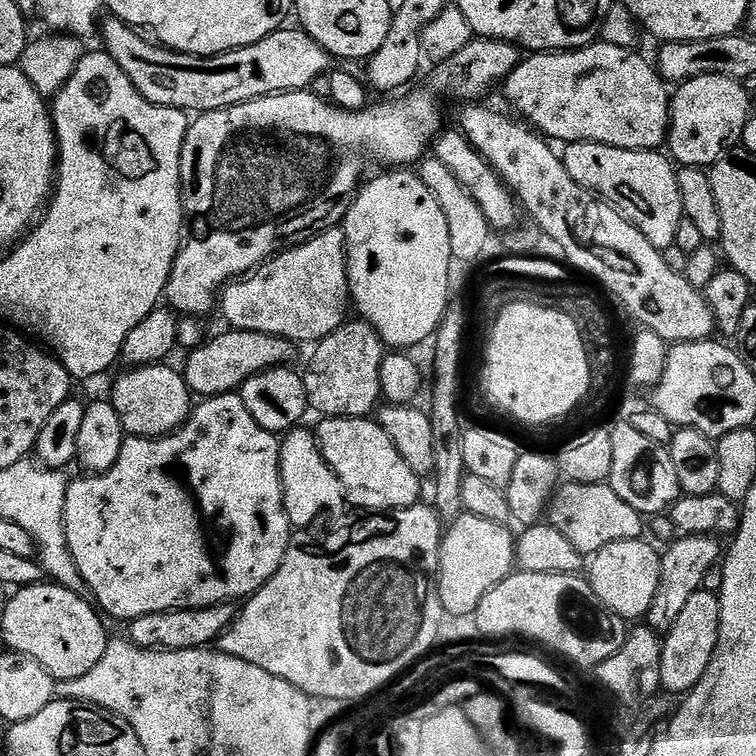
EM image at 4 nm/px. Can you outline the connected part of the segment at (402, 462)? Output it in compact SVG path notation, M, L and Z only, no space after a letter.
M329 416L319 422L321 424L314 428L316 440L330 470L338 482L342 482L345 501L356 507L353 509L393 512L395 508L409 508L421 503L422 478L406 466L406 458L398 454L394 442L390 442L390 434L386 434L375 419Z

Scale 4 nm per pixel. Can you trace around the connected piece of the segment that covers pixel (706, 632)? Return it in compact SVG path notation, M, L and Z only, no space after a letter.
M698 591L682 609L678 622L663 637L660 649L660 687L666 693L687 694L706 674L710 658L718 646L720 629L720 597L715 592Z

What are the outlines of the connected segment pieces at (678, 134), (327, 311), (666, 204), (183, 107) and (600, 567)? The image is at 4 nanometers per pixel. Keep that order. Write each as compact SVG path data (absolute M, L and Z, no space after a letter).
M701 74L677 88L680 89L671 93L668 105L667 155L686 168L711 169L719 156L741 143L748 119L754 114L752 100L744 89L747 87L722 74Z
M337 226L319 232L304 244L289 246L284 251L265 260L251 274L237 278L224 285L218 296L218 312L224 315L229 329L237 332L261 332L271 336L281 336L293 342L326 339L338 326L342 326L350 312L348 290L348 253L344 242L344 229Z
M564 144L562 159L578 186L595 192L605 204L622 213L655 248L667 250L676 242L684 207L678 190L677 169L660 150L630 150L605 144Z
M113 16L101 23L101 34L105 52L121 66L123 73L148 102L190 114L213 112L254 97L309 89L331 69L332 63L329 53L300 28L283 28L248 47L216 56L175 52L155 44Z
M641 538L639 540L623 540L622 542L613 542L610 546L606 546L602 550L598 550L595 556L591 557L590 563L586 568L586 579L589 584L592 585L592 595L601 604L605 604L609 612L613 616L625 621L631 622L631 620L636 620L639 618L647 617L648 611L650 610L650 602L654 602L654 590L658 590L658 574L660 573L660 558L661 553L659 551L655 552L650 545L647 544L647 539Z

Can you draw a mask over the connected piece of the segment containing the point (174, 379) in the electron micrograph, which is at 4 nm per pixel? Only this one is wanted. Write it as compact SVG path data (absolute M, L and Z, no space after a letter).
M167 363L145 364L124 370L112 388L110 402L114 410L118 410L118 418L122 422L125 433L129 437L147 436L159 438L176 432L192 415L194 394L188 389L183 375Z

